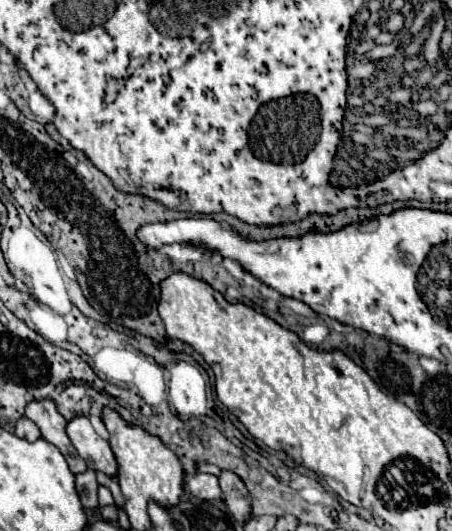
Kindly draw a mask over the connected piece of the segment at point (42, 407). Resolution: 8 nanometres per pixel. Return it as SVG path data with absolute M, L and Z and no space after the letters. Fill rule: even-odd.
M41 399L41 401L31 401L25 407L25 417L29 417L31 421L37 423L37 427L41 429L41 437L49 443L53 443L63 457L69 463L69 469L73 473L81 473L87 469L85 461L79 457L79 453L75 451L75 447L71 445L67 433L65 433L65 417L55 409L55 403L51 399Z

